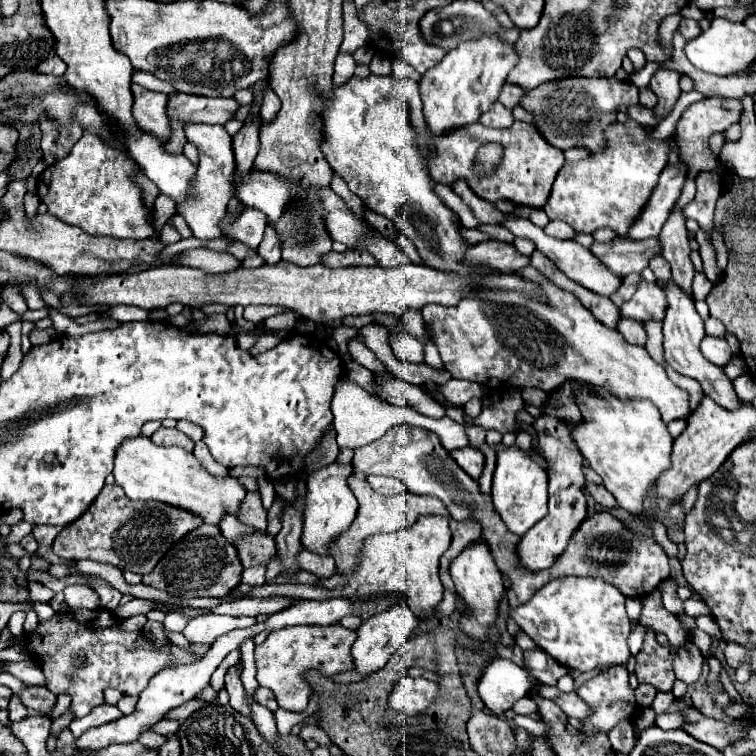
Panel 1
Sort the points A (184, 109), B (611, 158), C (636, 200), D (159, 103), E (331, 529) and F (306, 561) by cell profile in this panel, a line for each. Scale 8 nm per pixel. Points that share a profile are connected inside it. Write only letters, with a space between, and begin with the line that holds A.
A
B C
D
E
F

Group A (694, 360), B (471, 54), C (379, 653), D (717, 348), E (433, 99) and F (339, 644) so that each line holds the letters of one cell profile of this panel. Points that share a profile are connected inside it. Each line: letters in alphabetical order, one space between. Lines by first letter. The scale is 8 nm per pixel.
A
B E
C
D
F

